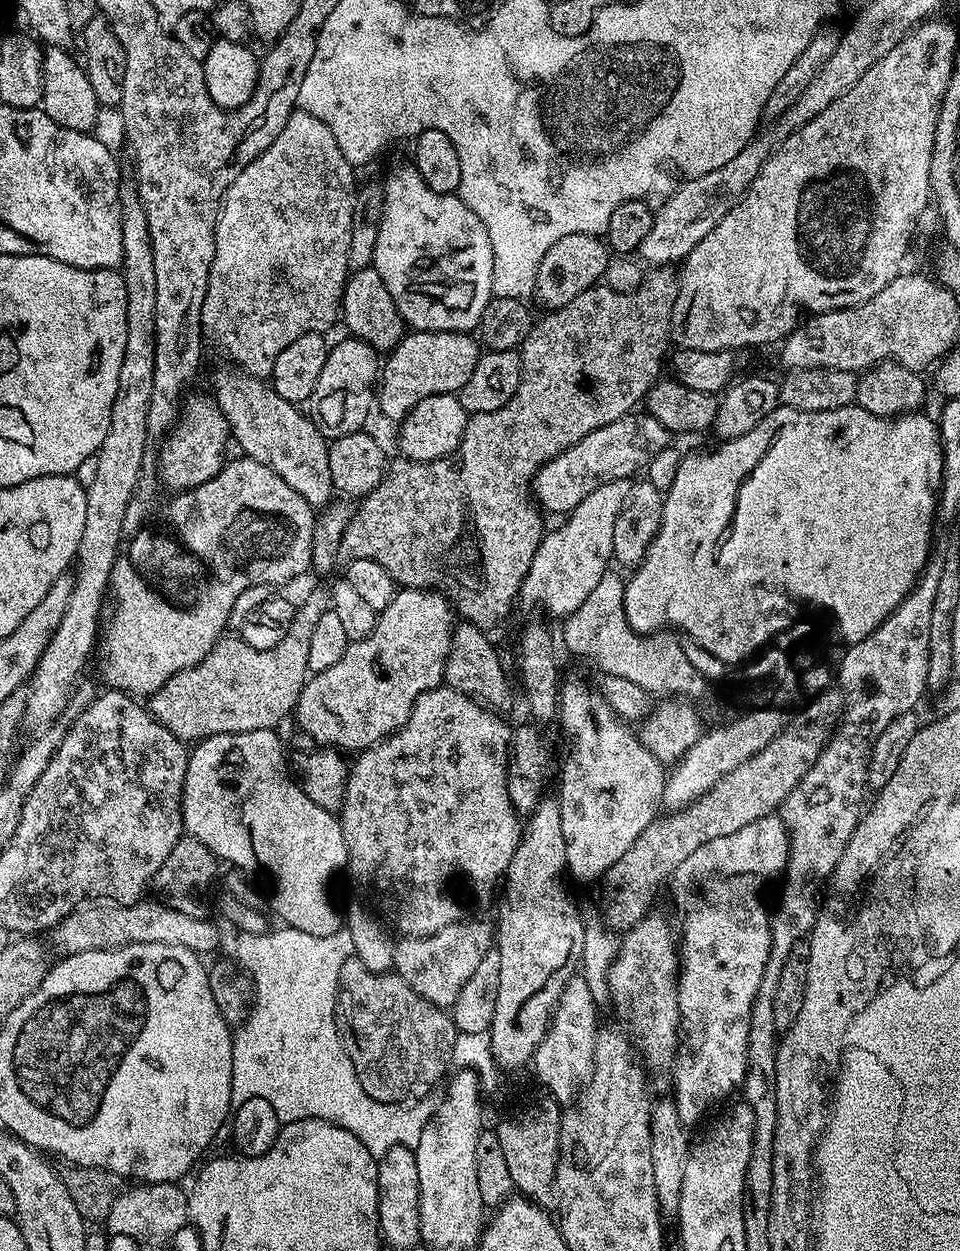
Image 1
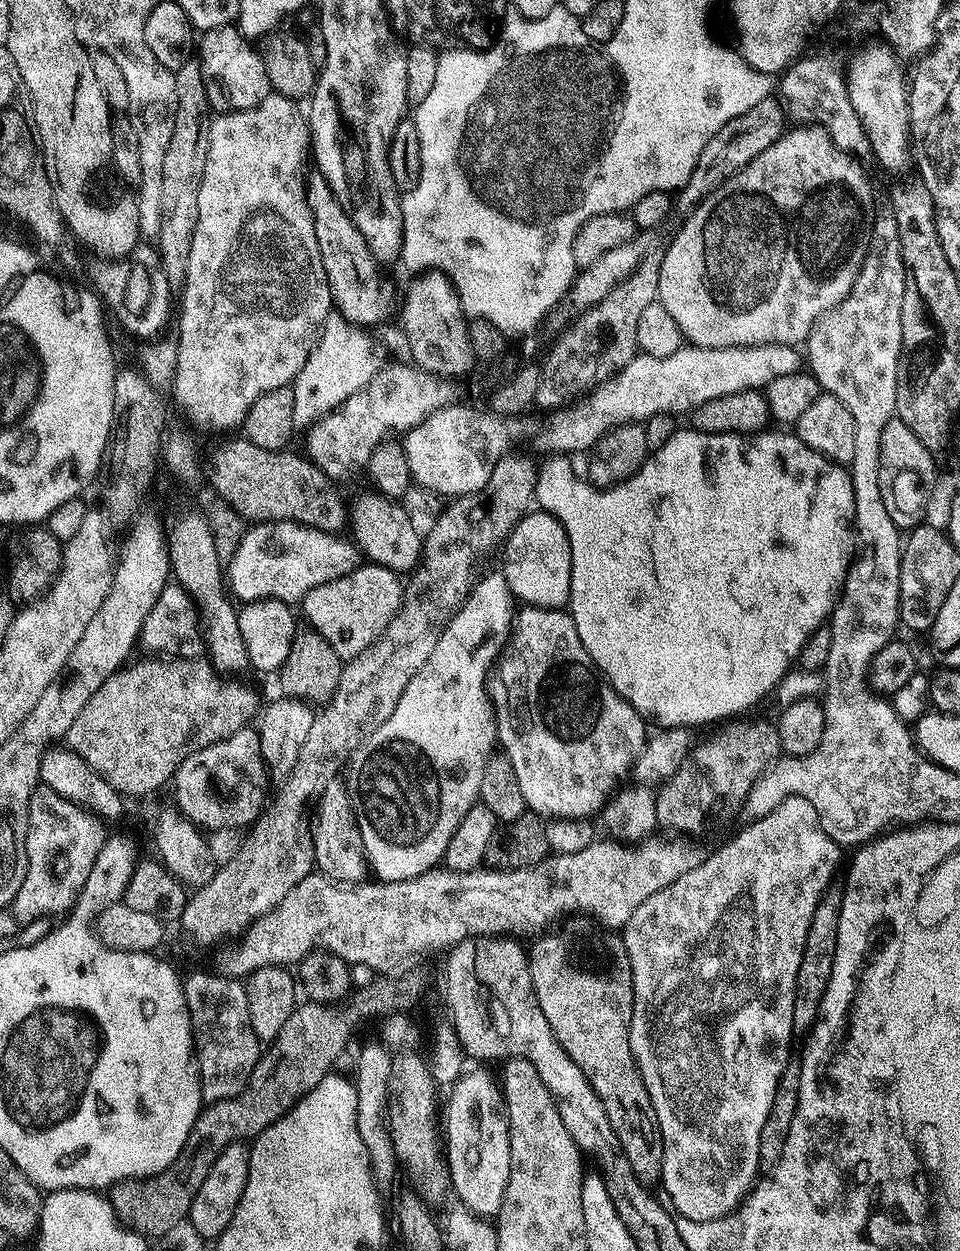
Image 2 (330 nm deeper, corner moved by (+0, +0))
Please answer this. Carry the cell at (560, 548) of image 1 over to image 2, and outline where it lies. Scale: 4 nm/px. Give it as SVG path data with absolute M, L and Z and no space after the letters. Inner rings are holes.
M494 570L489 576L484 576L471 585L468 596L464 603L456 609L444 624L440 631L438 642L434 642L434 650L430 658L426 658L422 670L410 678L406 690L402 690L402 698L398 698L398 706L394 706L394 714L374 730L366 739L356 747L356 752L346 765L346 787L348 796L352 800L352 809L358 822L358 830L362 834L364 851L368 858L368 866L371 875L377 881L398 882L399 880L412 880L418 874L428 872L437 867L444 859L446 846L450 846L450 838L454 838L454 830L458 830L458 822L466 818L466 814L471 810L480 799L480 787L482 786L482 774L488 765L488 759L494 754L497 747L496 739L496 712L492 709L492 697L486 685L490 680L490 673L494 665L499 661L503 651L508 646L509 639L514 631L514 597L507 580L500 570Z

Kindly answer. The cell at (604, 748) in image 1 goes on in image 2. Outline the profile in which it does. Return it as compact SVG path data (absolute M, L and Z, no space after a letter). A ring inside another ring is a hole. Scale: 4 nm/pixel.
M521 607L514 616L514 631L504 649L494 671L490 676L490 695L492 709L496 712L496 739L503 755L510 758L514 766L514 774L518 774L518 786L522 789L522 798L527 811L535 812L541 818L554 820L587 820L603 813L605 805L612 800L614 793L625 783L624 775L633 771L636 759L642 754L646 739L646 721L634 710L629 700L623 698L612 688L609 680L600 675L592 663L590 654L586 654L586 646L582 638L578 638L578 626L574 626L571 615L564 610L549 610L540 607Z

